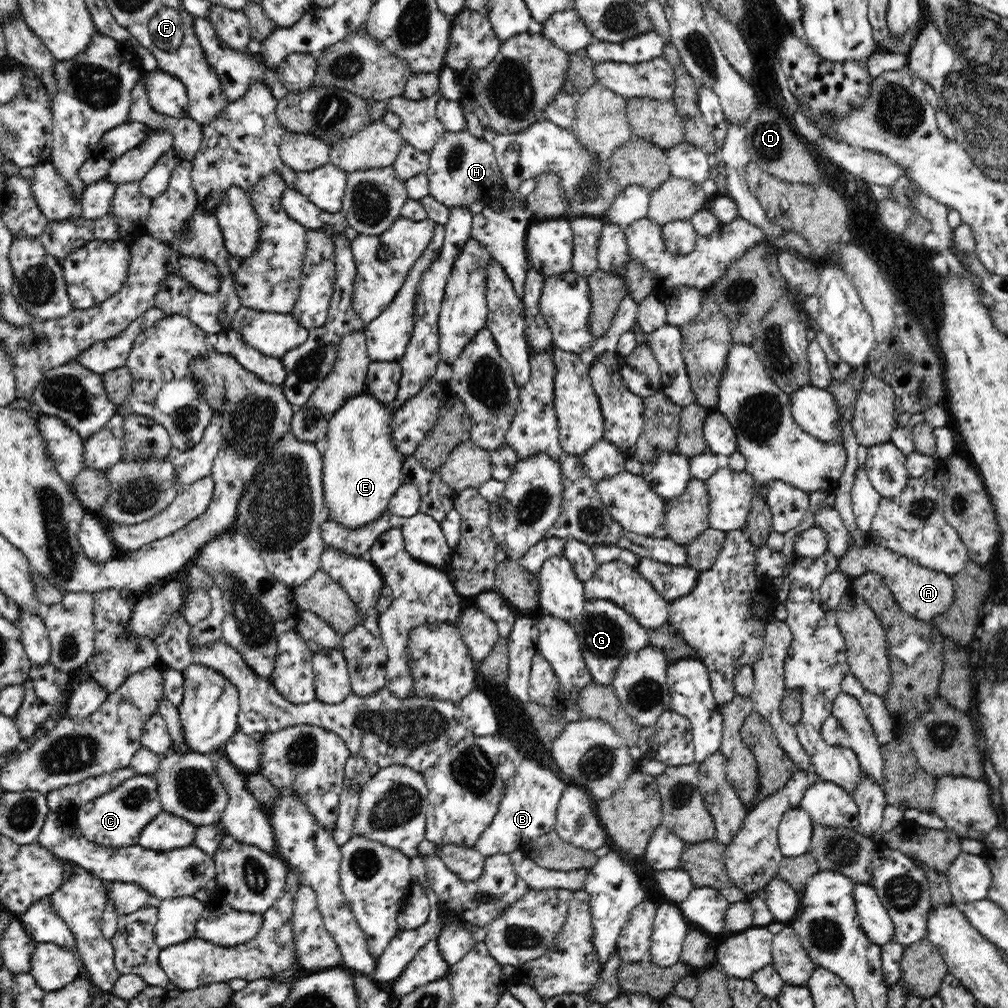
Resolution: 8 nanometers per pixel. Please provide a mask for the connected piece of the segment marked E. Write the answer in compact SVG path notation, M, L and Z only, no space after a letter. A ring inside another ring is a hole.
M365 386L346 396L344 402L328 418L326 441L322 450L323 499L333 518L346 529L358 529L387 512L388 504L405 481L402 472L404 455L395 448L391 437L392 410L370 394Z

